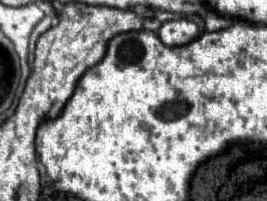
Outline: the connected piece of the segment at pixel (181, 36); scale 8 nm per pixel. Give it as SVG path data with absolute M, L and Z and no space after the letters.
M172 19L172 21L164 21L160 25L160 31L158 31L158 37L162 39L164 45L186 45L190 43L196 35L198 35L198 27L196 23L188 21L188 19Z

